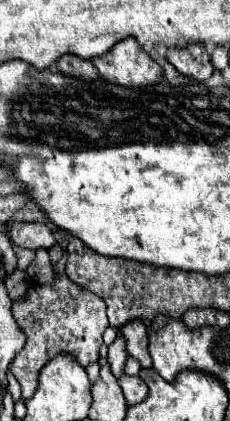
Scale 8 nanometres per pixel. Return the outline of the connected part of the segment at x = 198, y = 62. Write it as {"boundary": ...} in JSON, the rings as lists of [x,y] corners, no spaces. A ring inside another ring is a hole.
{"boundary":[[[189,44],[185,48],[169,48],[167,60],[183,74],[195,80],[207,80],[213,74],[211,58],[205,44]]]}

